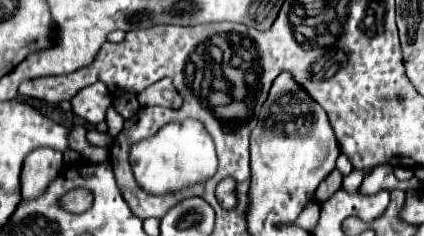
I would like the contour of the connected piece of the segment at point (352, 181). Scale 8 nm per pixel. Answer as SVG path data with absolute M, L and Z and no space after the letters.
M353 169L353 171L351 171L347 177L345 177L345 181L343 181L343 189L349 189L349 191L353 189L353 191L355 191L357 187L361 187L363 177L365 177L363 173L365 173L363 169Z

